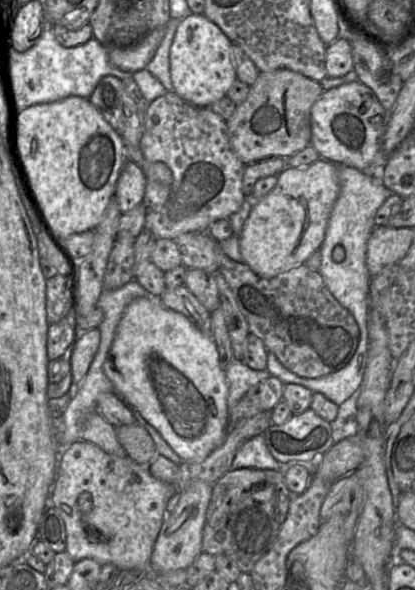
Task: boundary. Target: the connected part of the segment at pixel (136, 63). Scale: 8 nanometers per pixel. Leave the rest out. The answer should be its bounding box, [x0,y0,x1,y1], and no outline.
[107,27,166,73]

